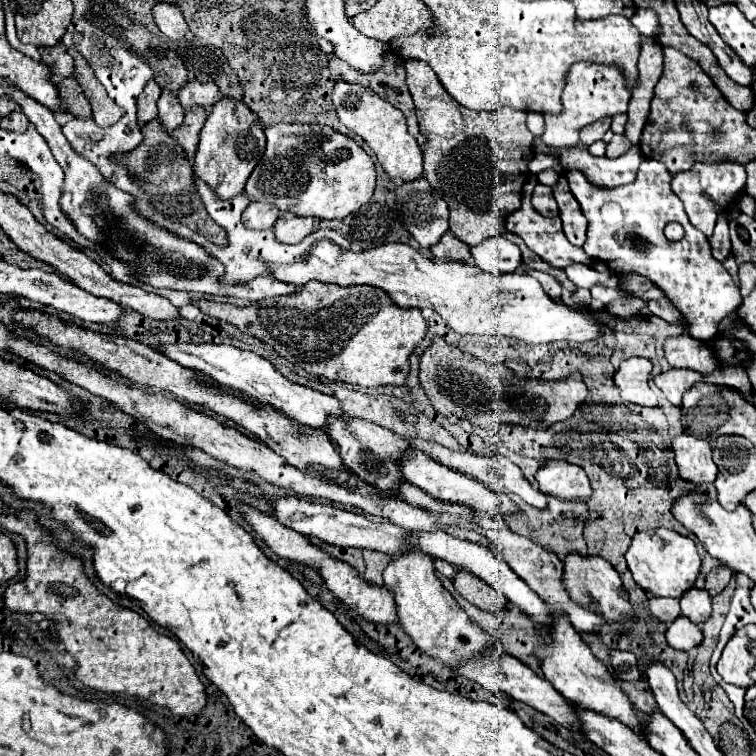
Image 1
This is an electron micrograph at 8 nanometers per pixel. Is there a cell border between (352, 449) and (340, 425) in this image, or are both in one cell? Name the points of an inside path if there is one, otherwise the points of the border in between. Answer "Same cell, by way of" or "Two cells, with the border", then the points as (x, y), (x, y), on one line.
Same cell, by way of (353, 448)

